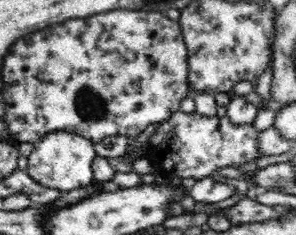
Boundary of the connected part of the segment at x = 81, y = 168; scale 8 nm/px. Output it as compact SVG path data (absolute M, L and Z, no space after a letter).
M66 131L48 133L33 144L33 151L27 157L28 165L25 171L35 183L61 193L91 186L94 179L91 163L96 157L93 145L93 142L78 133Z

